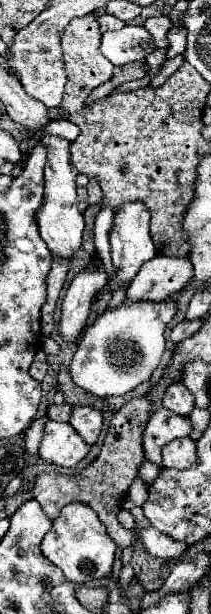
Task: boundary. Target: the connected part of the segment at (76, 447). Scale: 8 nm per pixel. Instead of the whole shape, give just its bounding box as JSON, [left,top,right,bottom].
[39,421,89,467]

